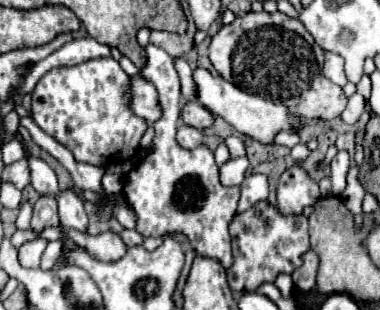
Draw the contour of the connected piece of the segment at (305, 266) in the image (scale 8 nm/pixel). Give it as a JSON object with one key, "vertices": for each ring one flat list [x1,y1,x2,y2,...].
{"vertices":[[306,251,304,257,302,257,302,267,298,267,294,273,292,273,292,279,294,279,294,285,300,289,300,291,310,291,314,285,316,285,316,271,318,271,318,257,314,251]]}

